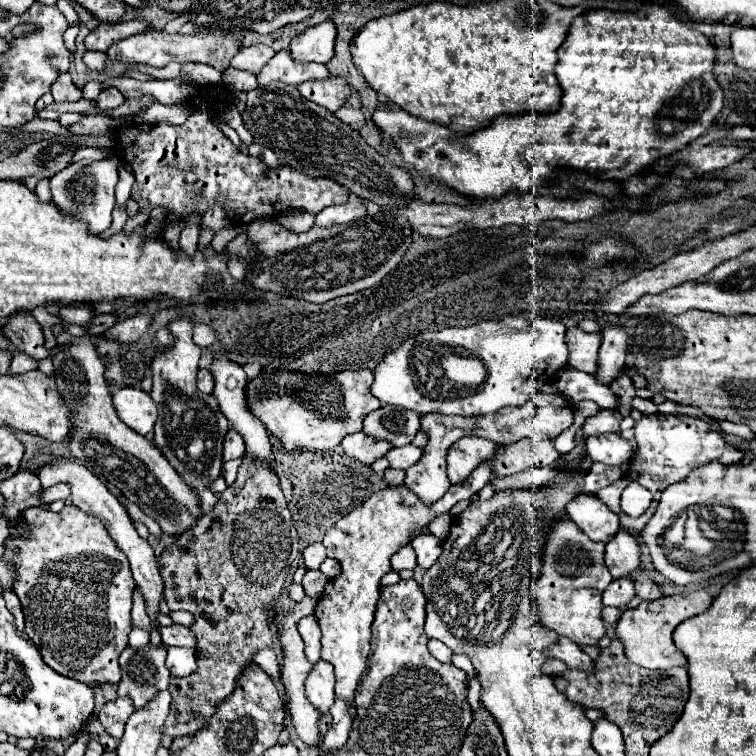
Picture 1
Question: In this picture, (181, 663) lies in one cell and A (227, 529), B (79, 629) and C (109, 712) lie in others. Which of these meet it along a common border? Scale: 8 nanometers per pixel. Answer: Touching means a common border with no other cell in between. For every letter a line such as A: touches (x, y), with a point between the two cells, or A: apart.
A: touches (193, 672)
B: apart
C: apart

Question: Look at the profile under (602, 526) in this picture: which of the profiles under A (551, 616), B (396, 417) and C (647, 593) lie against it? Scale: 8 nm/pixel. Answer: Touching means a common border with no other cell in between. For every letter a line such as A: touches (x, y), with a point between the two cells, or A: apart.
A: touches (583, 531)
B: apart
C: apart

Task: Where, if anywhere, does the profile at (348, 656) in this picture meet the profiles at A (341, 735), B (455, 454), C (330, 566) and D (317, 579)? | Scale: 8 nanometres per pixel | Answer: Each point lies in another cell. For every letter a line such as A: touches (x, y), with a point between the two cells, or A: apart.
A: touches (346, 705)
B: touches (476, 467)
C: touches (339, 565)
D: touches (323, 590)

